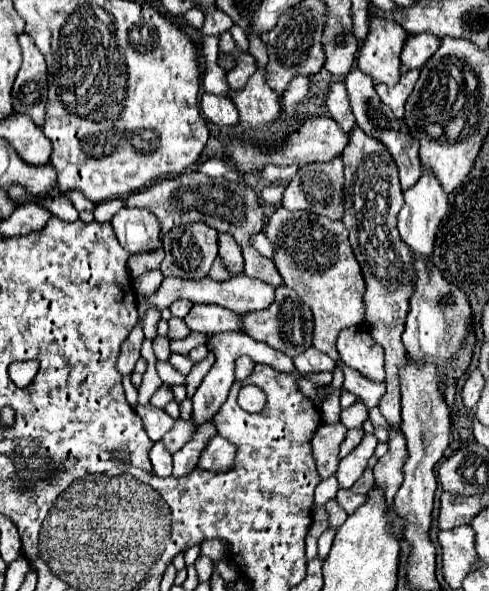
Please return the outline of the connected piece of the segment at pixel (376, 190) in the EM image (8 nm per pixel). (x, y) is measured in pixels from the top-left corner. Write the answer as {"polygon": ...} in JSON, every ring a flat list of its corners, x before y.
{"polygon":[[357,126,351,130,347,150,343,150,345,164,345,216,343,224,349,228,349,242,353,254,361,266,365,280,365,318,363,326,369,336,385,350,385,386,387,392,379,400,379,410,391,428,401,426,401,404,399,404,399,370,407,364,407,352,401,342,405,328,409,298,415,292,417,270,413,266,415,252,401,240,397,230,397,214,403,208,403,190,399,184,399,172,393,164,387,148,367,136]]}

